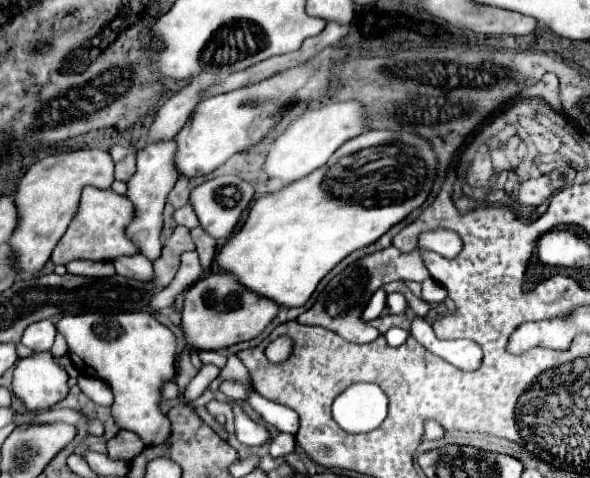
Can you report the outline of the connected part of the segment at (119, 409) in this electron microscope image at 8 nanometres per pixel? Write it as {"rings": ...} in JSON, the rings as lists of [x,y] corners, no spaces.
{"rings":[[[80,313],[80,315],[64,315],[56,323],[56,331],[64,335],[68,343],[68,357],[78,373],[86,373],[90,377],[100,377],[114,391],[112,415],[120,429],[134,431],[146,445],[166,443],[170,435],[170,421],[164,413],[160,413],[160,385],[174,377],[174,361],[176,361],[176,337],[150,313]]]}

